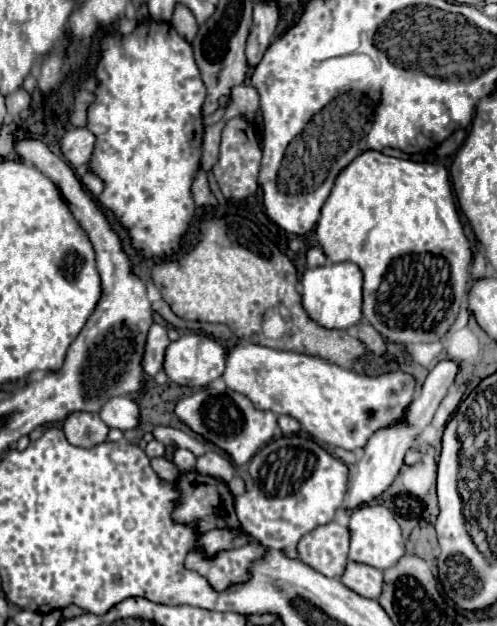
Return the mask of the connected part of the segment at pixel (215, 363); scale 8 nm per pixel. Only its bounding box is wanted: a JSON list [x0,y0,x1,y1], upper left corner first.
[163,334,225,388]

